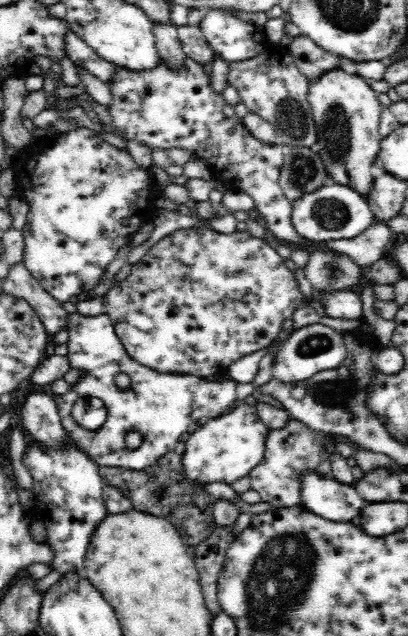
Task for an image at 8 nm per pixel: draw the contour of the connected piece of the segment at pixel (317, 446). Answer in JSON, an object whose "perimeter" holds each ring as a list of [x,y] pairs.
{"perimeter":[[[288,419],[284,427],[270,429],[266,433],[264,459],[250,473],[252,489],[256,489],[260,493],[262,501],[268,501],[276,509],[302,505],[302,499],[300,499],[302,477],[306,477],[310,471],[314,471],[314,469],[320,467],[320,463],[324,461],[324,455],[328,453],[328,445],[332,447],[332,461],[334,461],[334,457],[340,457],[338,451],[336,451],[336,445],[340,441],[346,441],[346,439],[338,437],[338,435],[316,433],[310,427],[306,427],[304,423],[300,423],[296,419]]]}

